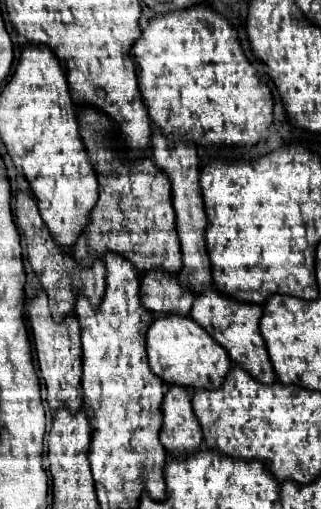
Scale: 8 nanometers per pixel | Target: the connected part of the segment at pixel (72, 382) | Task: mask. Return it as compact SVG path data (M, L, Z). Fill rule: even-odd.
M40 291L30 303L28 303L28 319L34 333L34 345L36 345L36 357L40 365L40 373L46 383L48 391L48 405L50 409L58 411L62 407L70 409L72 413L78 413L82 409L82 343L80 343L80 323L74 315L64 319L62 323L56 323L50 317L48 309L48 297L44 291Z

